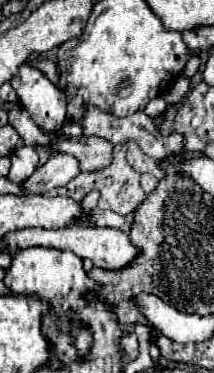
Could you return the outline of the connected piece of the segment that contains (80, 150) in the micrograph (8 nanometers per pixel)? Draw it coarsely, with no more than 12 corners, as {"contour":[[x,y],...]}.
{"contour":[[98,136],[62,138],[52,150],[72,154],[82,172],[112,162],[112,144]]}

